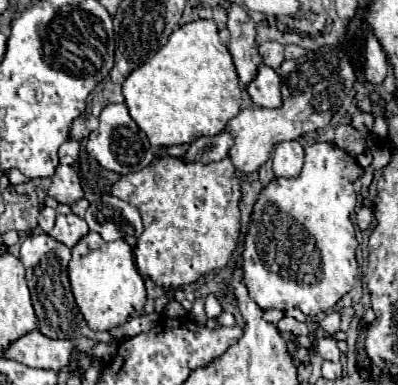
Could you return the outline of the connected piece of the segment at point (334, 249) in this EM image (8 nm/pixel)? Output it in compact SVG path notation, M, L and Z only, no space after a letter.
M315 143L305 147L305 165L297 179L273 179L257 197L241 267L249 295L261 309L297 307L315 317L333 309L355 285L357 239L349 215L357 201L353 181L359 177L361 167L351 155L333 143Z

